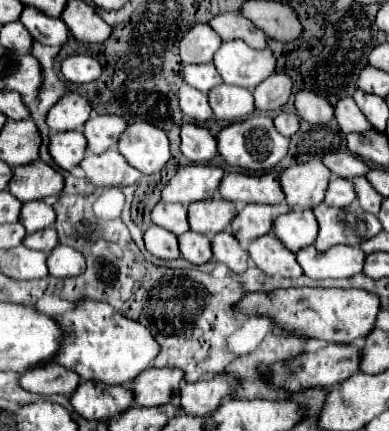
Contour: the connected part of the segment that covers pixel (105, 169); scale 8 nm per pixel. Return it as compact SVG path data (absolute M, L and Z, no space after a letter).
M111 146L101 154L87 150L81 168L87 174L87 180L91 180L95 186L127 186L137 184L141 178L141 172L129 166L116 146Z

